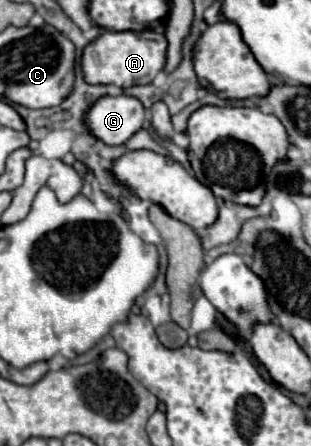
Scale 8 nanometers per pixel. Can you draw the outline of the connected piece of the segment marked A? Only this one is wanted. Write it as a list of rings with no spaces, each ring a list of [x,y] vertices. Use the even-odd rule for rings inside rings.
[[[104,32],[82,52],[82,72],[88,84],[114,84],[130,88],[134,84],[150,84],[166,62],[166,38],[162,32]]]

